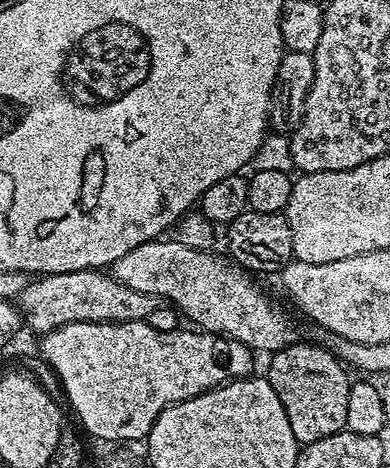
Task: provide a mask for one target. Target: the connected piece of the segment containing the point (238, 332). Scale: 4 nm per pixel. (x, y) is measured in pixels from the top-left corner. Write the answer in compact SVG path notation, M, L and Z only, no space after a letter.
M155 239L148 243L140 243L140 247L132 247L128 255L120 255L116 263L108 266L110 276L114 277L124 287L132 287L132 291L144 291L144 295L157 297L159 302L178 310L183 318L186 317L191 326L208 333L221 333L223 337L231 337L244 343L255 354L273 355L281 351L285 345L295 344L299 340L298 329L294 321L286 317L282 309L277 309L266 298L266 293L257 285L255 278L233 260L221 261L213 257L213 252L205 249L193 249L176 239Z

